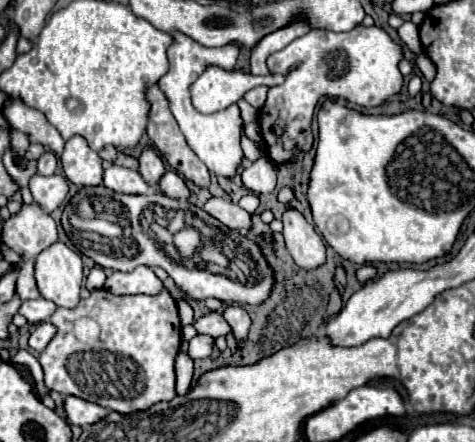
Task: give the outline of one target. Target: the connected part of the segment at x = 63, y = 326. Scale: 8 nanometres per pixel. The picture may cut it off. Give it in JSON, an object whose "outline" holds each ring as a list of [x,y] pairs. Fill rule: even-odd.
{"outline":[[[92,290],[78,308],[56,308],[50,322],[58,328],[58,332],[38,358],[50,390],[62,396],[78,396],[118,414],[148,410],[150,406],[176,396],[174,360],[182,342],[182,324],[176,300],[168,290],[154,296],[114,296],[108,290]]]}

